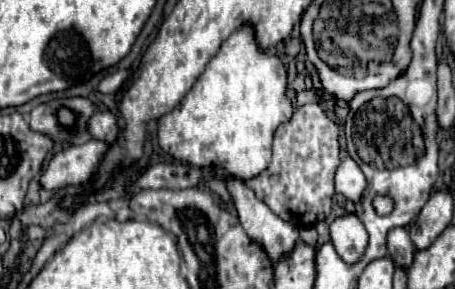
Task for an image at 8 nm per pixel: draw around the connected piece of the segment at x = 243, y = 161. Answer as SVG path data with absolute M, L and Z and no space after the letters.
M243 25L223 41L181 103L159 119L159 145L173 159L187 165L217 165L233 177L253 179L267 169L275 129L293 115L285 87L287 69L275 51L263 51L257 45L253 27Z

